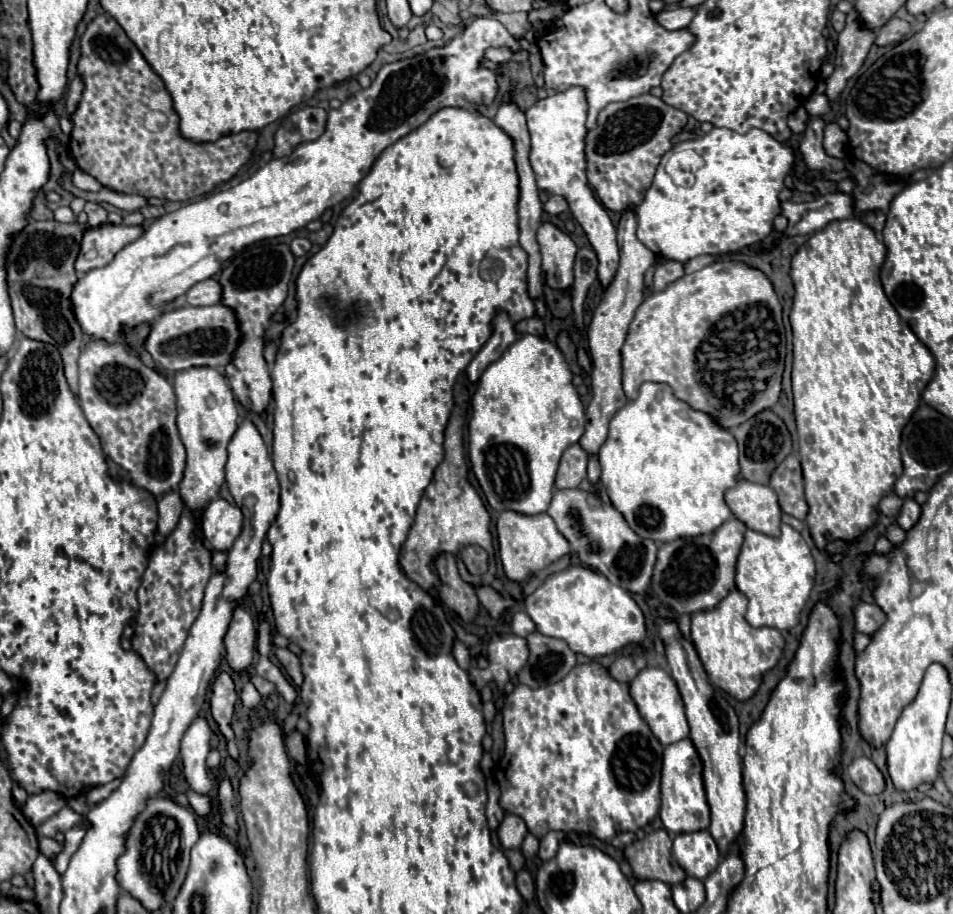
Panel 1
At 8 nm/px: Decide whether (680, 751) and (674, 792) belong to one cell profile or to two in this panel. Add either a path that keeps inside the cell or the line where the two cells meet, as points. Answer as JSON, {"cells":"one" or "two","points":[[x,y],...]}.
{"cells":"one","points":[[668,772],[678,781]]}

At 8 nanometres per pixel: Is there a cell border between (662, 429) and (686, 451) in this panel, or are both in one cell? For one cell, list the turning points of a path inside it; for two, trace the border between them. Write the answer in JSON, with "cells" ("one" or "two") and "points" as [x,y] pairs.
{"cells":"one","points":[[677,454]]}

